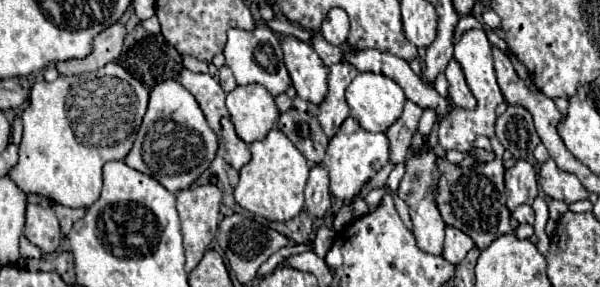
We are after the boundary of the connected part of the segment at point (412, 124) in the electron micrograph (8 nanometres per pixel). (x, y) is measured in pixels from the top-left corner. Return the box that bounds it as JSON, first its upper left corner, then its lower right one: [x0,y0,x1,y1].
[386,102,422,164]

